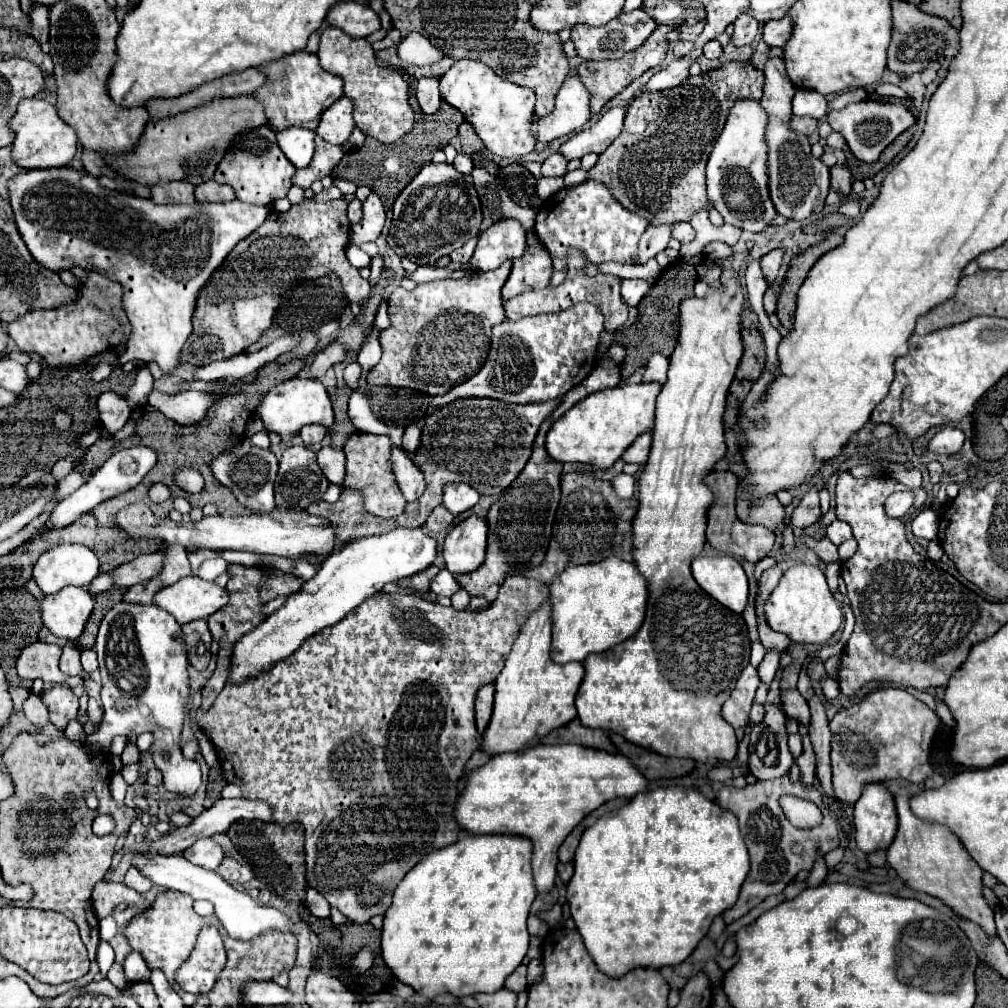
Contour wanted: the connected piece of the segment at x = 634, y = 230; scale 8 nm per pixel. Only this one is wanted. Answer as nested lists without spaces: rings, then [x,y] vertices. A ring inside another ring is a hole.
[[[585,180],[573,188],[563,188],[561,194],[551,196],[543,204],[545,206],[535,220],[535,232],[553,260],[551,286],[559,286],[565,278],[565,250],[583,250],[591,264],[609,260],[631,264],[635,260],[639,238],[649,226],[645,218],[625,210],[615,198],[611,198],[605,184],[593,180]]]

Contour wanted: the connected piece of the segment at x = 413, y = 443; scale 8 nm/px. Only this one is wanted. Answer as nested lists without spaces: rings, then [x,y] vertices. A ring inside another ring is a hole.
[[[411,424],[411,426],[405,428],[403,446],[405,446],[409,452],[413,452],[413,450],[419,448],[419,438],[421,438],[421,430],[419,430],[415,424]]]

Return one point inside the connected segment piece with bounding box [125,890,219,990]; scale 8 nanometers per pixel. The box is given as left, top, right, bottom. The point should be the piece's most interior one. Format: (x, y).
(164, 934)

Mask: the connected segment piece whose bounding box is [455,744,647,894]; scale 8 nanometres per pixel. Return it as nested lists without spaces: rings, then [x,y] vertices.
[[[541,744],[541,746],[535,746],[535,748],[527,748],[527,750],[521,750],[521,752],[509,752],[509,754],[497,754],[493,756],[485,766],[477,768],[475,772],[469,774],[467,778],[467,786],[463,790],[463,794],[457,798],[457,804],[455,804],[455,818],[457,822],[461,824],[461,828],[465,828],[467,832],[471,834],[513,834],[513,836],[523,836],[527,840],[531,840],[533,844],[533,878],[535,878],[535,886],[537,886],[537,892],[539,894],[545,894],[553,888],[555,884],[555,866],[559,862],[557,858],[557,850],[561,846],[561,842],[567,838],[567,834],[593,810],[597,810],[601,804],[609,802],[609,800],[615,800],[615,798],[633,798],[635,794],[639,792],[647,792],[647,778],[637,770],[637,766],[631,764],[629,758],[625,758],[623,754],[607,754],[603,750],[593,750],[593,748],[585,748],[585,746],[577,746],[577,744],[559,744],[559,746],[547,746],[547,744]]]

